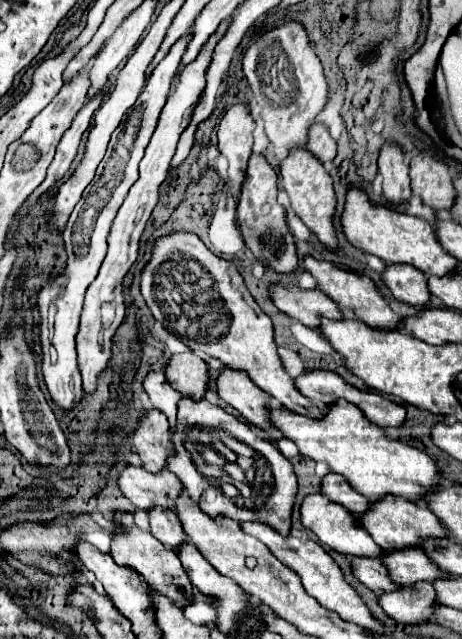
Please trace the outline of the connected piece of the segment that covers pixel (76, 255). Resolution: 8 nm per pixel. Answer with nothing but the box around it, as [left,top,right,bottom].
[38,33,192,409]

